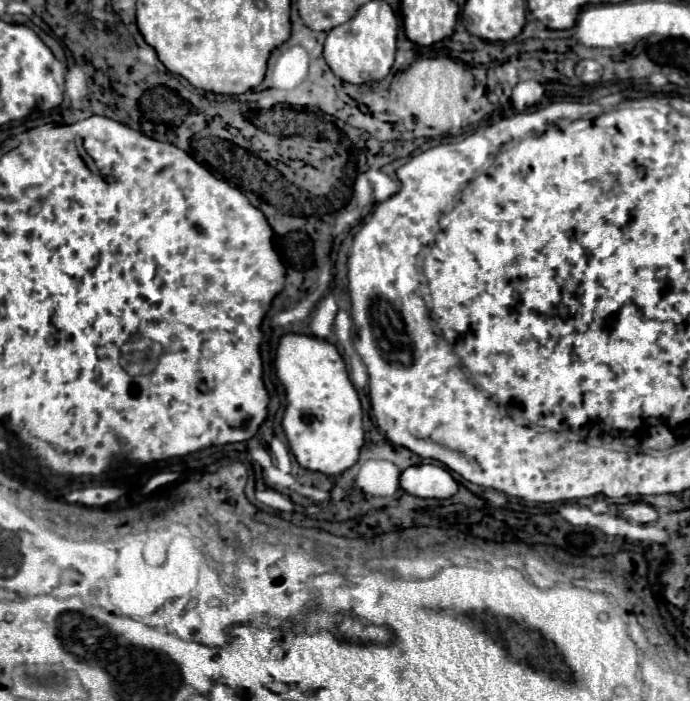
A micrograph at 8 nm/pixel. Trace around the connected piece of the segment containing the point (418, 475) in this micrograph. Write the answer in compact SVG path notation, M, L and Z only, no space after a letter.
M420 464L410 466L400 474L404 492L418 498L450 498L458 492L458 482L444 466Z

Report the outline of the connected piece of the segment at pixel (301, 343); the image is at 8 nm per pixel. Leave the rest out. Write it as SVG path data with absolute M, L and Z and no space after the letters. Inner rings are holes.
M286 334L282 336L276 350L276 374L278 380L284 384L288 396L288 408L282 420L282 428L286 432L288 446L296 462L306 470L320 472L326 476L338 476L346 472L358 460L360 448L364 444L364 428L362 428L362 406L360 406L358 392L354 390L348 378L346 364L338 354L336 346L312 336Z

